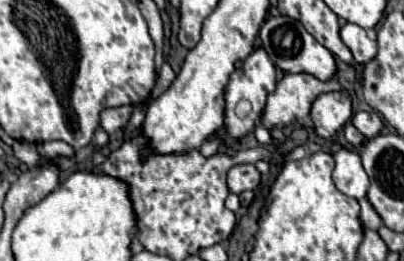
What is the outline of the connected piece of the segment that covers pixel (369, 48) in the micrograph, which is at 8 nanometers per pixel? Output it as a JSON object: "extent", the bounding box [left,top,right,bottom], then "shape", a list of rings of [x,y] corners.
{"extent":[340,23,376,65],"shape":[[[344,23],[340,27],[340,37],[342,37],[344,45],[352,51],[356,63],[364,65],[376,55],[376,43],[368,37],[368,33],[362,27],[358,27],[354,23]]]}

